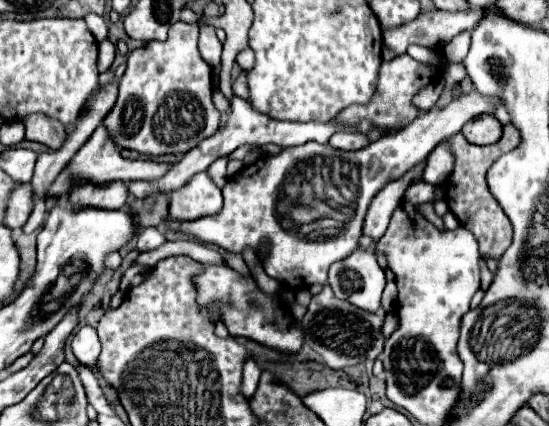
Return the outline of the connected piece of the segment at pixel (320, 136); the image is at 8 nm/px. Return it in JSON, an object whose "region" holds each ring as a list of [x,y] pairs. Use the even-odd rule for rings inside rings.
{"region":[[[232,98],[230,106],[230,116],[228,116],[228,122],[218,128],[216,134],[212,134],[210,138],[204,138],[196,148],[192,148],[190,152],[186,152],[168,172],[166,176],[162,176],[160,180],[156,182],[128,182],[128,192],[134,194],[136,198],[144,198],[148,194],[154,194],[154,192],[164,192],[164,194],[172,194],[176,188],[182,188],[190,176],[198,174],[198,172],[204,172],[214,160],[222,158],[222,156],[230,156],[236,148],[244,146],[244,144],[256,144],[256,146],[264,146],[264,144],[278,144],[282,148],[288,148],[288,146],[296,146],[296,144],[306,144],[306,142],[318,142],[318,144],[326,144],[330,140],[332,134],[336,132],[360,132],[360,134],[366,134],[366,132],[372,132],[376,126],[370,122],[370,120],[360,120],[356,126],[346,126],[346,124],[340,124],[338,120],[330,120],[330,122],[308,122],[308,124],[292,124],[292,122],[278,122],[278,120],[268,120],[268,116],[260,116],[258,112],[252,112],[252,108],[248,108],[248,104],[244,104],[242,98]]]}

